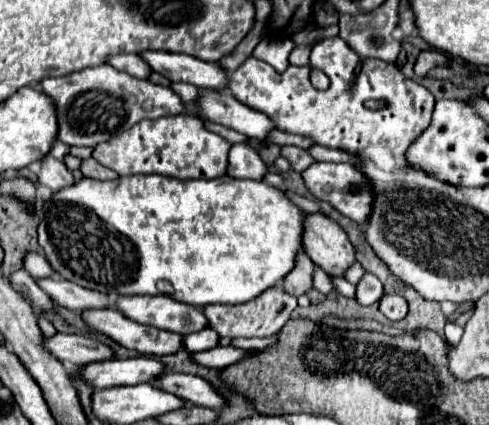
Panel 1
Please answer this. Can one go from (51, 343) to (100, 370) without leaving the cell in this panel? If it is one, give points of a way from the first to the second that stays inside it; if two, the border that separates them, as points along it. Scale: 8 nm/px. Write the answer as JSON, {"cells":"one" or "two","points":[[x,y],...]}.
{"cells":"two","points":[[69,371],[74,370],[74,368],[80,366],[88,365],[89,363],[94,363],[95,361],[104,361],[109,360],[110,358],[114,358]]}

